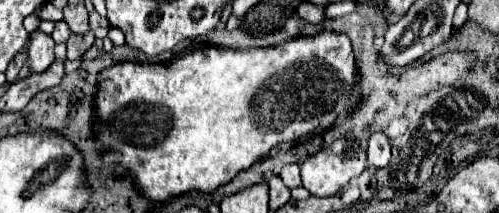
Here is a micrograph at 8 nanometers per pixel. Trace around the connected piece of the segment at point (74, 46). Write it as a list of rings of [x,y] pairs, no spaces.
[[[90,30],[86,36],[72,34],[66,44],[68,44],[68,60],[76,60],[94,44],[94,32]]]

